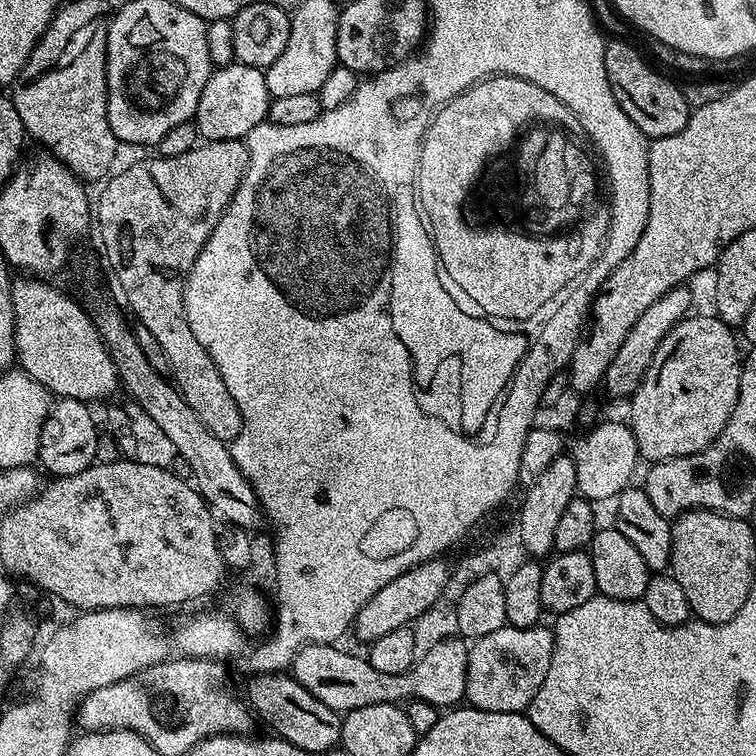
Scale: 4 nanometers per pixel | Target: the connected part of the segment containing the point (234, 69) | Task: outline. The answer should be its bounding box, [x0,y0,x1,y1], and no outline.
[194,62,269,141]

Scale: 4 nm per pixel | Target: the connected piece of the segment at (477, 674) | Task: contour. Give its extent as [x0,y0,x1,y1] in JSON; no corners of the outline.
[466,626,552,713]

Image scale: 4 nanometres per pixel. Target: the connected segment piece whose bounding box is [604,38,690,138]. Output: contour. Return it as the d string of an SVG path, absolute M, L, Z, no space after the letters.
M612 38L604 45L606 78L610 82L610 90L614 90L614 98L618 98L618 106L626 110L630 122L634 122L644 136L655 138L678 134L690 115L683 91L675 88L662 73L655 72L627 42L624 38Z

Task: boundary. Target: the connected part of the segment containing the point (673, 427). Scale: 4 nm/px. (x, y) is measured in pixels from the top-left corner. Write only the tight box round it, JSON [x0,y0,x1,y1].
[630,314,742,460]

